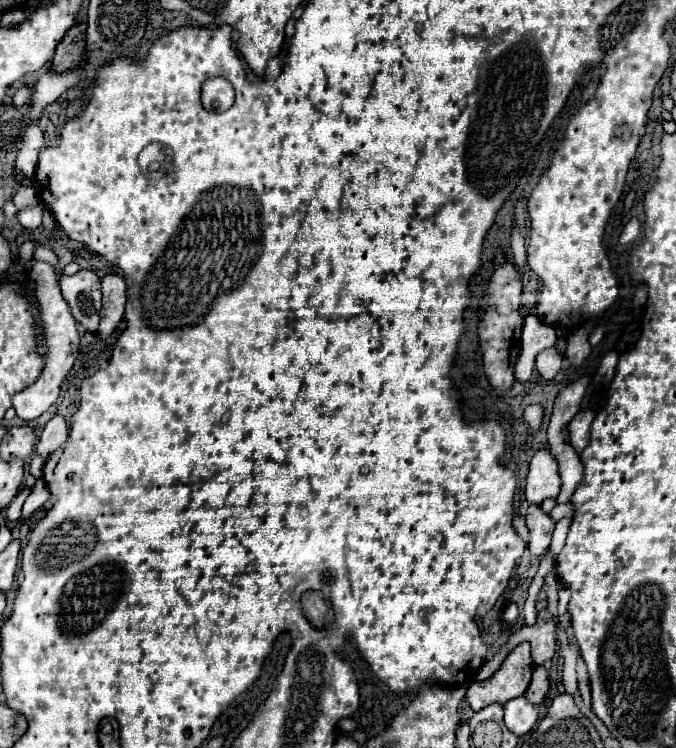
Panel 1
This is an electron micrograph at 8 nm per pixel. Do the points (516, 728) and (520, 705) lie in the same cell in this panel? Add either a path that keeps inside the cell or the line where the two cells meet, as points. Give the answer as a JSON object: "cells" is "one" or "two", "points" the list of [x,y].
{"cells":"one","points":[[513,714]]}

